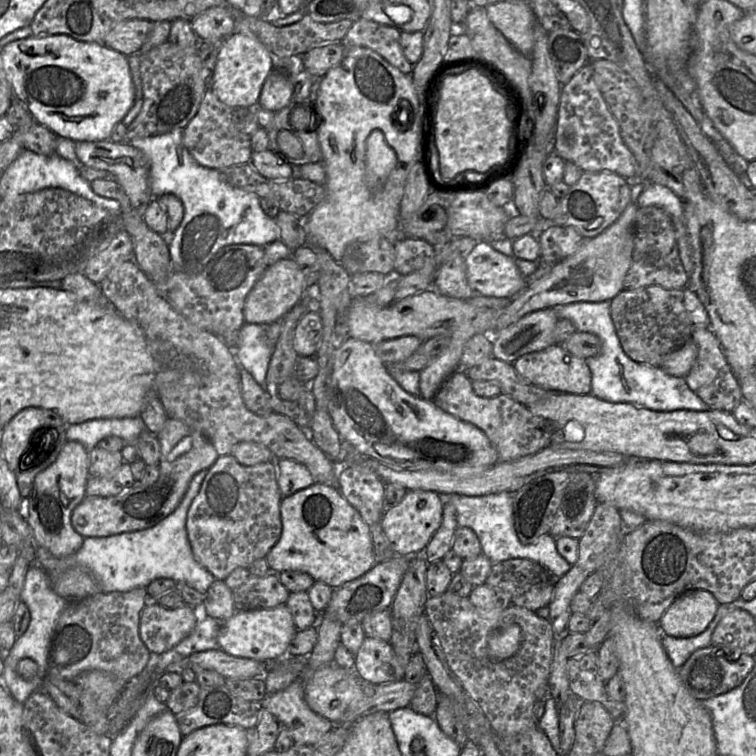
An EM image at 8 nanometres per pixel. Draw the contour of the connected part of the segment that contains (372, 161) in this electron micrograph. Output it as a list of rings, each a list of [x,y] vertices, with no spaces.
[[[373,130],[366,139],[365,163],[369,176],[373,180],[380,180],[381,186],[396,167],[396,153],[380,130]]]

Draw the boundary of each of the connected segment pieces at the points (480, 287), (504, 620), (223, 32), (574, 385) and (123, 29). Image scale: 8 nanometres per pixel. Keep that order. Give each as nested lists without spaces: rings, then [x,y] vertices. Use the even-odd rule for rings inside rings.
[[[477,242],[465,256],[466,278],[479,295],[514,298],[528,281],[518,269],[515,258],[496,251],[489,242]]]
[[[450,593],[429,597],[425,613],[448,666],[467,695],[482,709],[492,728],[502,735],[515,735],[537,727],[538,721],[533,715],[536,691],[548,684],[556,638],[548,619],[514,604],[504,610],[484,610],[475,607],[468,597]],[[511,624],[521,628],[520,647],[512,657],[494,661],[488,654],[488,638],[494,631]]]
[[[212,7],[192,19],[191,26],[200,41],[215,41],[234,33],[235,20],[225,8]]]
[[[552,345],[540,351],[525,354],[513,365],[524,380],[546,390],[582,395],[591,393],[592,374],[586,359],[571,354],[564,345]]]
[[[127,19],[116,24],[107,34],[104,44],[126,56],[138,54],[153,28],[147,19]]]

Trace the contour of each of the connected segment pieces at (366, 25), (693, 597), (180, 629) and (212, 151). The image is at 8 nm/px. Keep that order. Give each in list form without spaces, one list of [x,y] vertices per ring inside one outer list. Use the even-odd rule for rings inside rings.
[[[364,19],[353,21],[342,43],[345,46],[366,47],[378,53],[403,74],[410,74],[412,64],[405,58],[398,29]]]
[[[690,590],[679,595],[667,608],[658,624],[663,635],[689,638],[701,634],[713,620],[718,602],[705,590]]]
[[[150,601],[140,615],[140,638],[153,655],[161,655],[188,637],[199,618],[198,608],[167,608]]]
[[[208,88],[196,115],[183,129],[182,139],[200,166],[221,170],[250,163],[253,153],[251,137],[259,128],[257,108],[228,106]]]

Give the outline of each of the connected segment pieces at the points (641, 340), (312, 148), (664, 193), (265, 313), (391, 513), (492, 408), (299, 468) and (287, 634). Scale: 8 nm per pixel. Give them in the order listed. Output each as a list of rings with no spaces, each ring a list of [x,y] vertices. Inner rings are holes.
[[[655,285],[623,290],[610,302],[611,318],[621,347],[637,363],[661,367],[666,356],[691,339],[695,326],[684,306],[684,289]]]
[[[305,101],[296,105],[297,107],[307,108],[311,112],[309,128],[305,131],[295,131],[293,134],[299,139],[303,147],[303,155],[300,158],[291,158],[281,155],[280,158],[294,167],[300,167],[306,164],[322,163],[322,152],[318,142],[318,127],[321,123],[321,117],[316,115],[313,103]],[[310,104],[310,105],[309,105]]]
[[[648,183],[636,204],[638,208],[659,206],[665,209],[671,215],[674,227],[679,229],[680,235],[686,235],[683,201],[668,187]]]
[[[291,256],[285,258],[263,273],[254,288],[247,296],[243,308],[245,323],[270,325],[279,322],[305,296],[302,273]]]
[[[408,490],[403,499],[387,506],[380,522],[394,553],[403,557],[415,557],[425,550],[428,542],[442,523],[444,498],[435,491]]]
[[[463,370],[450,375],[432,401],[443,411],[482,430],[497,452],[497,462],[508,462],[534,454],[550,444],[550,425],[535,416],[526,405],[507,394],[482,397],[474,392],[472,381]]]
[[[279,459],[277,472],[278,487],[283,497],[317,483],[305,465],[291,459]]]
[[[280,605],[271,609],[236,611],[232,617],[221,622],[217,640],[220,649],[229,655],[275,663],[287,656],[297,631],[290,610],[286,605]]]

